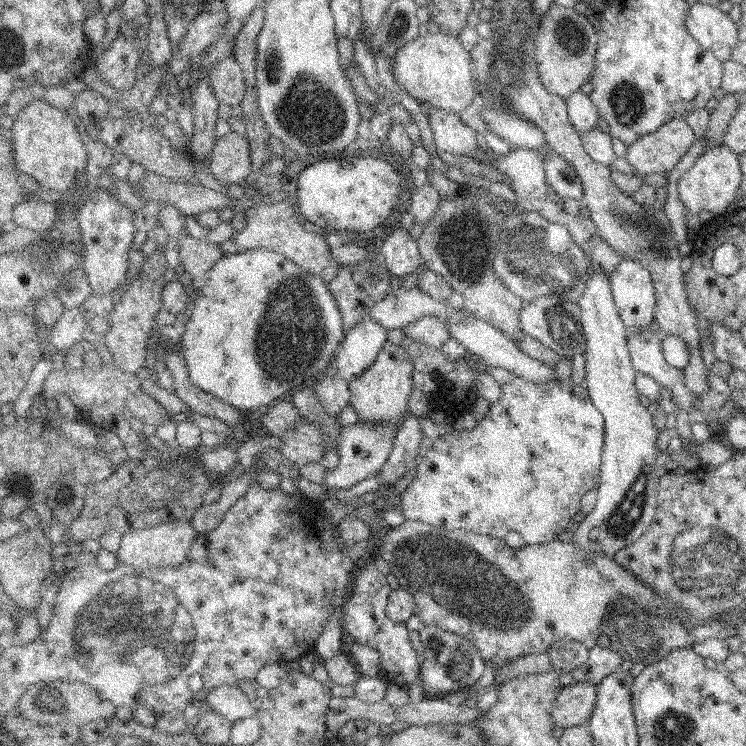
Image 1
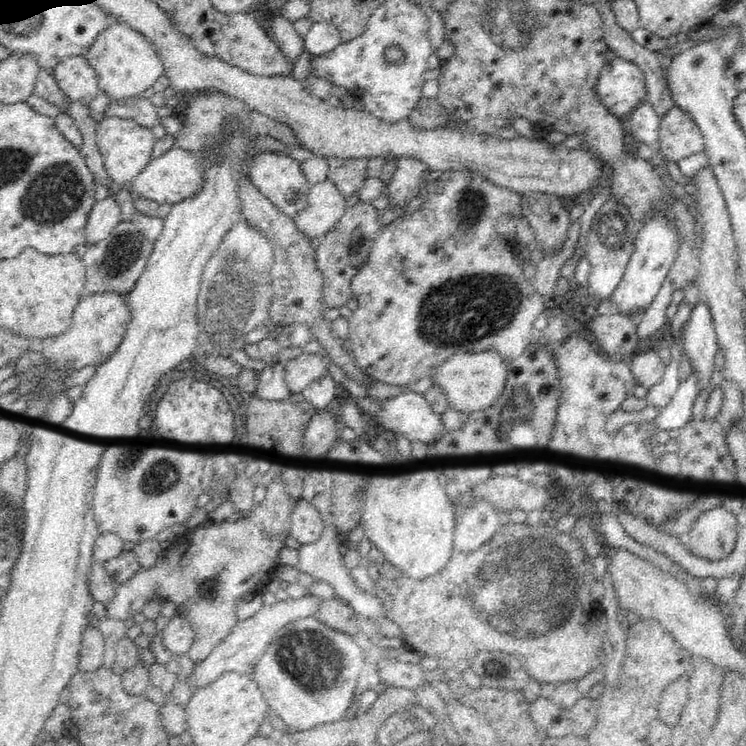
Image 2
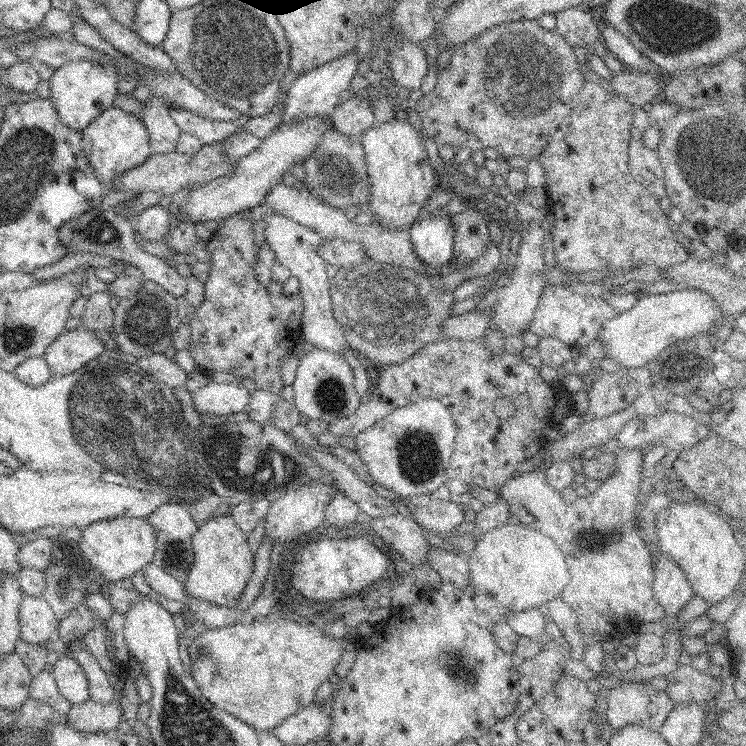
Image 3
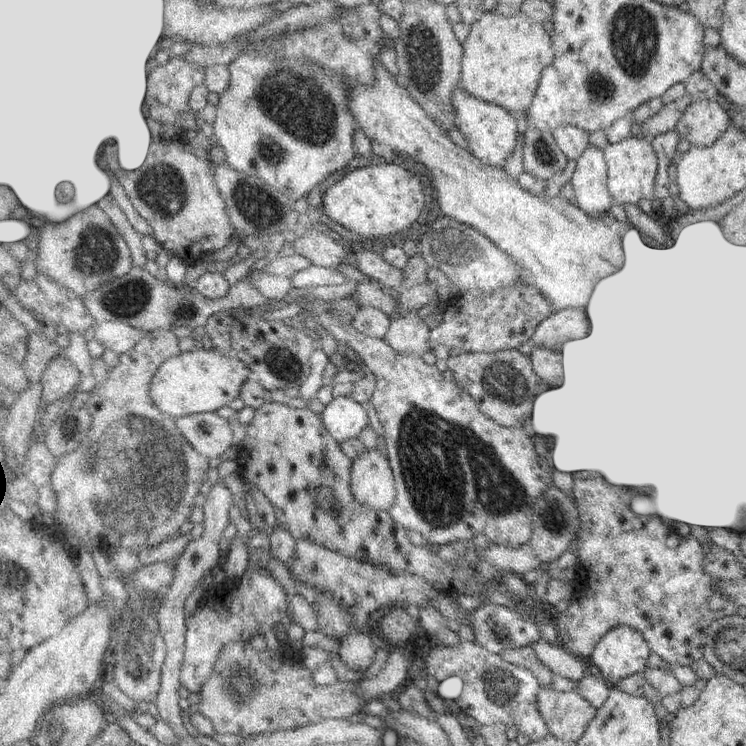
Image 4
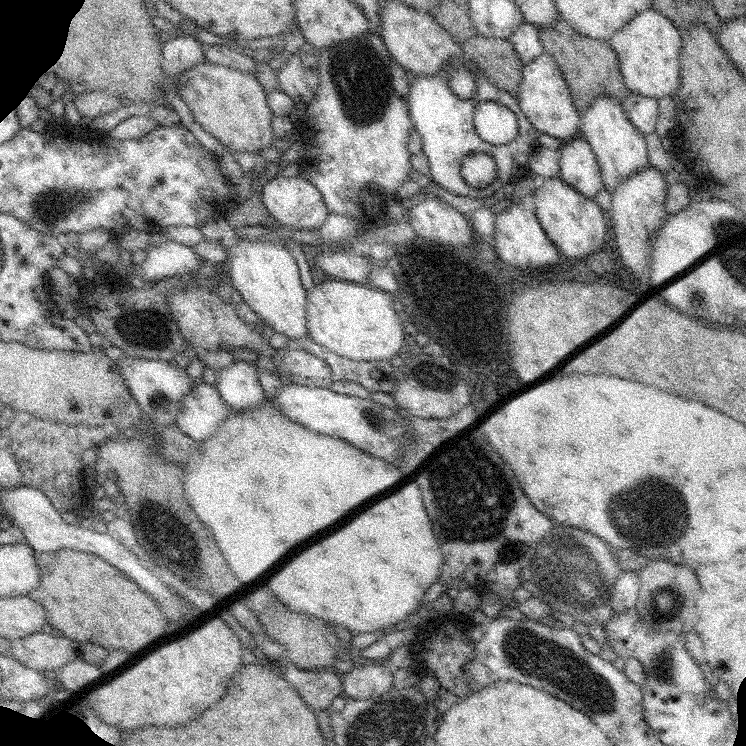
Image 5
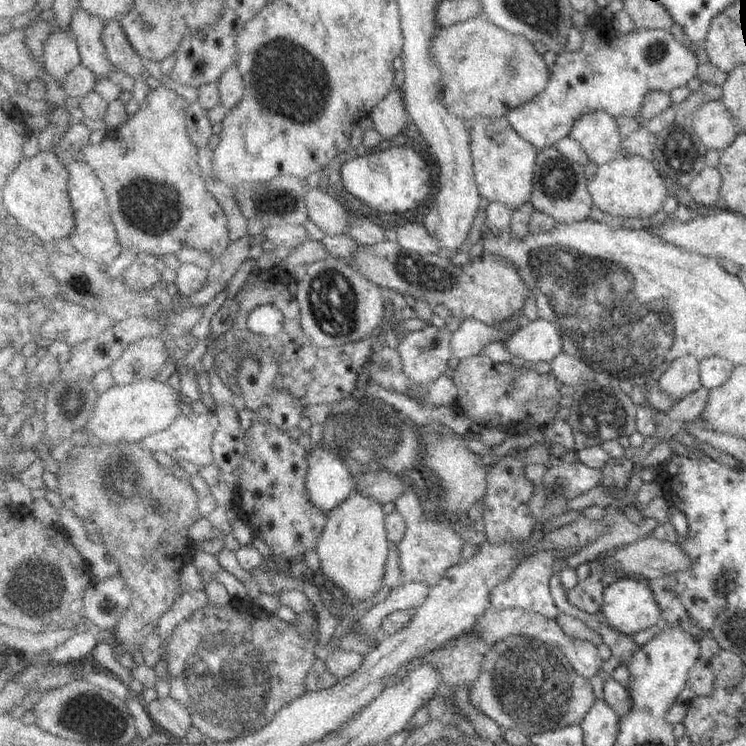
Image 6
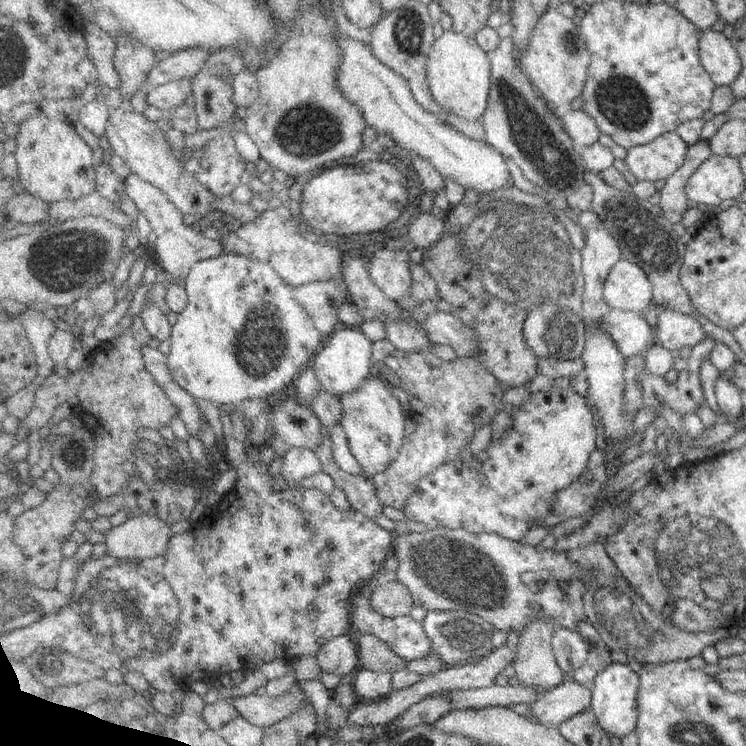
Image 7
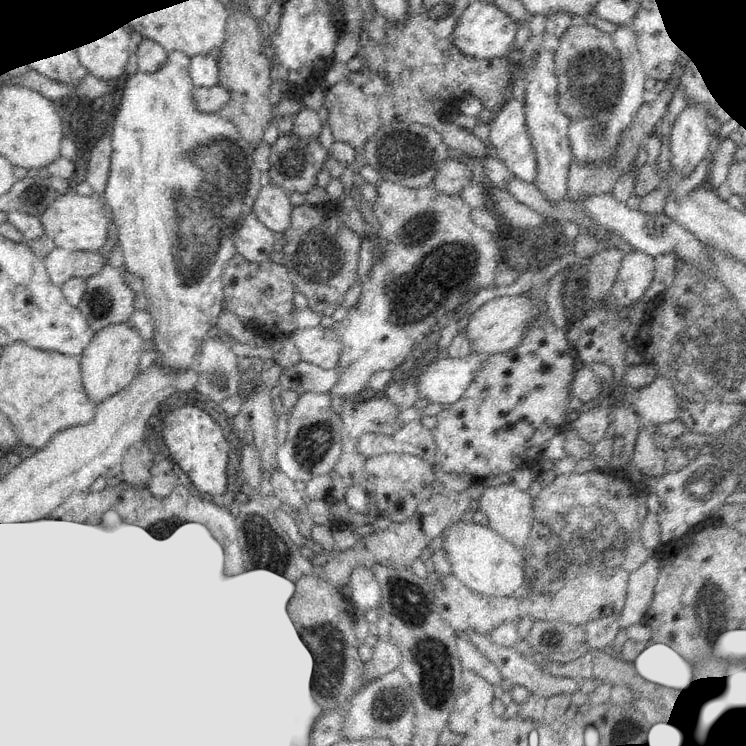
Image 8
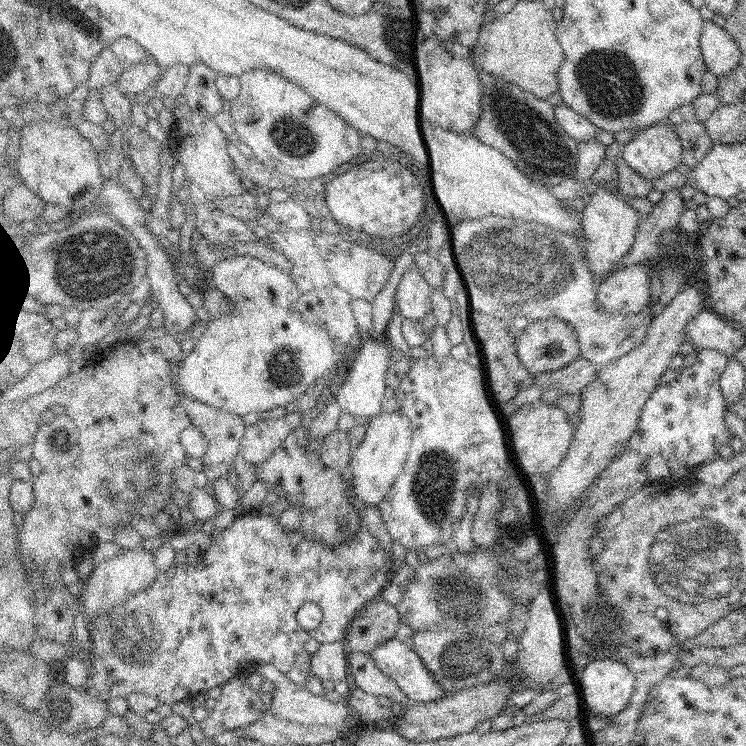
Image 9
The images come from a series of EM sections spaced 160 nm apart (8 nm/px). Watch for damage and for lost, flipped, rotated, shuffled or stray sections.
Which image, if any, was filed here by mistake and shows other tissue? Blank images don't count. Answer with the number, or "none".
5

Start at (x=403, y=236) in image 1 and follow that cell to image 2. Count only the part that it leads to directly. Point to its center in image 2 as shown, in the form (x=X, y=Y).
(x=298, y=371)

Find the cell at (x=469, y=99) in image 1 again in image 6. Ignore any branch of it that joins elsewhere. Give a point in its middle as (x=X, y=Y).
(x=504, y=164)

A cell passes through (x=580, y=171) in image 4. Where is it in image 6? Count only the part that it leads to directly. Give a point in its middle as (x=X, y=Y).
(x=598, y=131)

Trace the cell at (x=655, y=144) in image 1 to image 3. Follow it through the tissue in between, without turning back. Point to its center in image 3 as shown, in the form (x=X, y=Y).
(x=115, y=547)

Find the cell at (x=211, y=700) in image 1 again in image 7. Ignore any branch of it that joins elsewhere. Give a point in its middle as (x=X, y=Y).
(x=263, y=711)

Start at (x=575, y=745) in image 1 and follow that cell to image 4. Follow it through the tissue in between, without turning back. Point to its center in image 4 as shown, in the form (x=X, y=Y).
(x=568, y=716)

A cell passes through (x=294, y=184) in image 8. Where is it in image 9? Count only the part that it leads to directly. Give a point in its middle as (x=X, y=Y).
(x=577, y=377)

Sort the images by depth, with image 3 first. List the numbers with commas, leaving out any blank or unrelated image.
3, 6, 8, 4, 2, 9, 7, 1

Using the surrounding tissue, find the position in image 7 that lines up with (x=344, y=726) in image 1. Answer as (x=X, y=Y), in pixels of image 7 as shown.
(x=336, y=725)

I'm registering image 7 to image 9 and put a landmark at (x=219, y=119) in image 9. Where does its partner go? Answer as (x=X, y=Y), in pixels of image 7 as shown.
(x=229, y=120)

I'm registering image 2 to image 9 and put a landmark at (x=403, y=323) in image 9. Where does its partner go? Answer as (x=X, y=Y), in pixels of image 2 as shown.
(x=313, y=386)

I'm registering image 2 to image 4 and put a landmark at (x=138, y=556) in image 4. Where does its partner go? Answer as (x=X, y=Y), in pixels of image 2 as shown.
(x=602, y=569)

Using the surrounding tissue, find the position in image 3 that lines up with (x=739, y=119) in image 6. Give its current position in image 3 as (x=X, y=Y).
(x=0, y=621)

